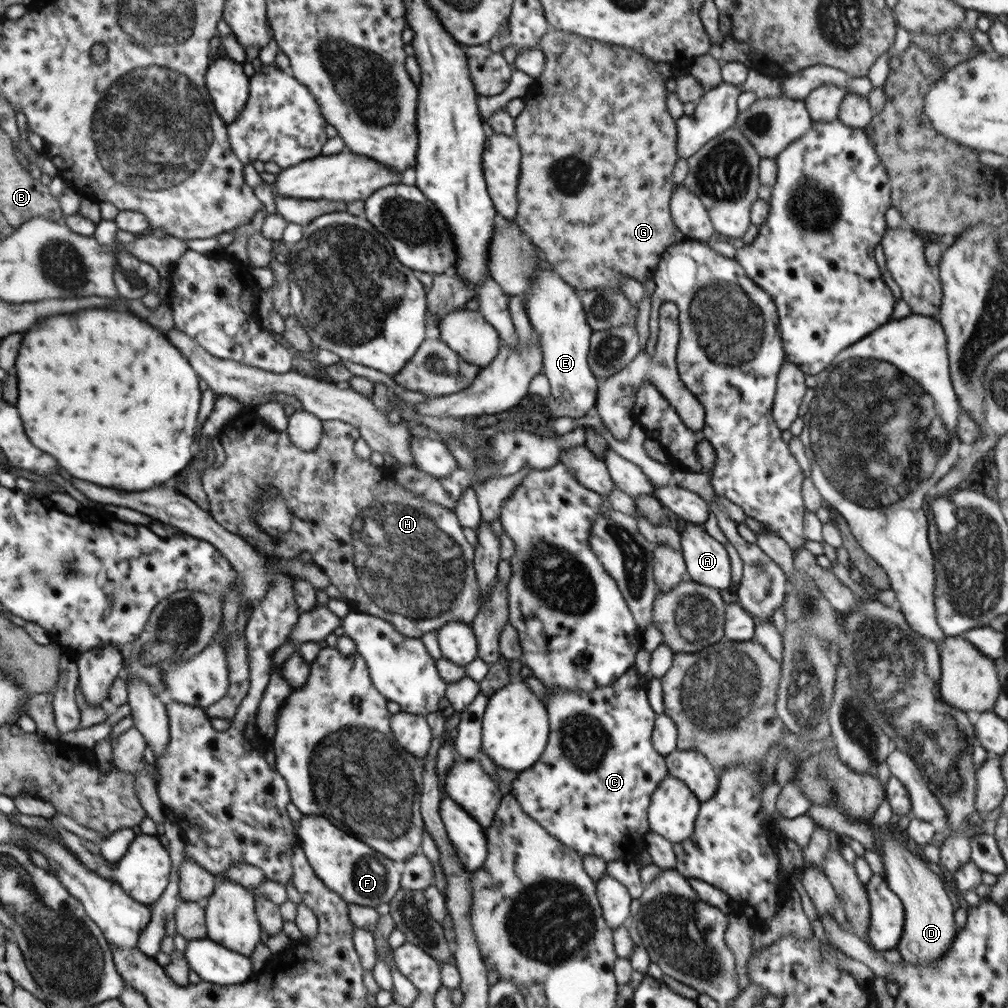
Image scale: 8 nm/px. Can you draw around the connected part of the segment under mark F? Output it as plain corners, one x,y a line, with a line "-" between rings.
304,815
298,824
296,838
317,877
347,903
377,908
396,896
401,873
394,866
394,861
382,853
378,854
371,846
349,835
335,823
324,817

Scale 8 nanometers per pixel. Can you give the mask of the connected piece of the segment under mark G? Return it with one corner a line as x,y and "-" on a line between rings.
550,30
542,36
538,48
546,56
542,74
534,79
534,84
524,96
524,110
514,120
515,140
522,151
521,171
517,188
516,222
530,237
530,240
542,253
542,257
549,266
556,271
563,280
579,293
588,289
610,287
621,290
621,278
632,277
644,284
652,279
655,268
666,248
685,239
673,223
671,217
672,170
679,160
677,153
677,126
666,109
666,99
670,94
670,84
664,82
656,70
658,62
638,55
636,51
621,45
611,45
583,38
573,33
564,33
564,30

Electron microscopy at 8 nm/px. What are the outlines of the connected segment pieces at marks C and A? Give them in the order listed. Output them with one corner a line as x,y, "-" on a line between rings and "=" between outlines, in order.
630,667
620,678
617,678
612,684
594,689
592,692
581,690
569,691
568,689
547,688
547,697
545,698
545,707
549,718
549,740
541,757
526,770
517,774
512,780
511,794
521,804
521,809
530,815
542,828
545,828
554,838
575,850
581,857
587,854
599,856
607,863
612,860
635,860
646,849
646,834
651,831
648,820
648,809
651,803
651,796
658,788
658,785
669,775
665,756
654,750
652,745
652,732
657,716
646,696
646,689
649,676
638,672
636,667
=
684,523
679,533
688,579
723,592
731,586
731,560
726,547
708,535
702,524

